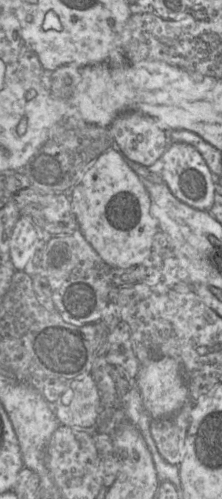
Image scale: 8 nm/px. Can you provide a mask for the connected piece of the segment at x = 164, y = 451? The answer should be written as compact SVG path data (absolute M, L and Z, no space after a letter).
M188 399L173 415L151 420L150 432L161 457L169 464L179 466L184 456L184 443L194 401Z

